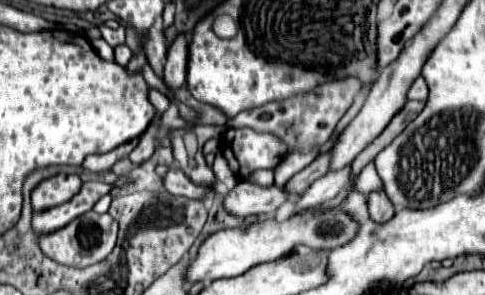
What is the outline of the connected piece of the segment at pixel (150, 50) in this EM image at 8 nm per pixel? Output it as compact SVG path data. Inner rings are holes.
M151 27L149 35L147 35L147 43L145 43L145 53L147 53L149 65L153 67L153 71L157 75L161 75L163 73L163 59L167 55L167 45L165 45L163 31L157 31L155 27Z

